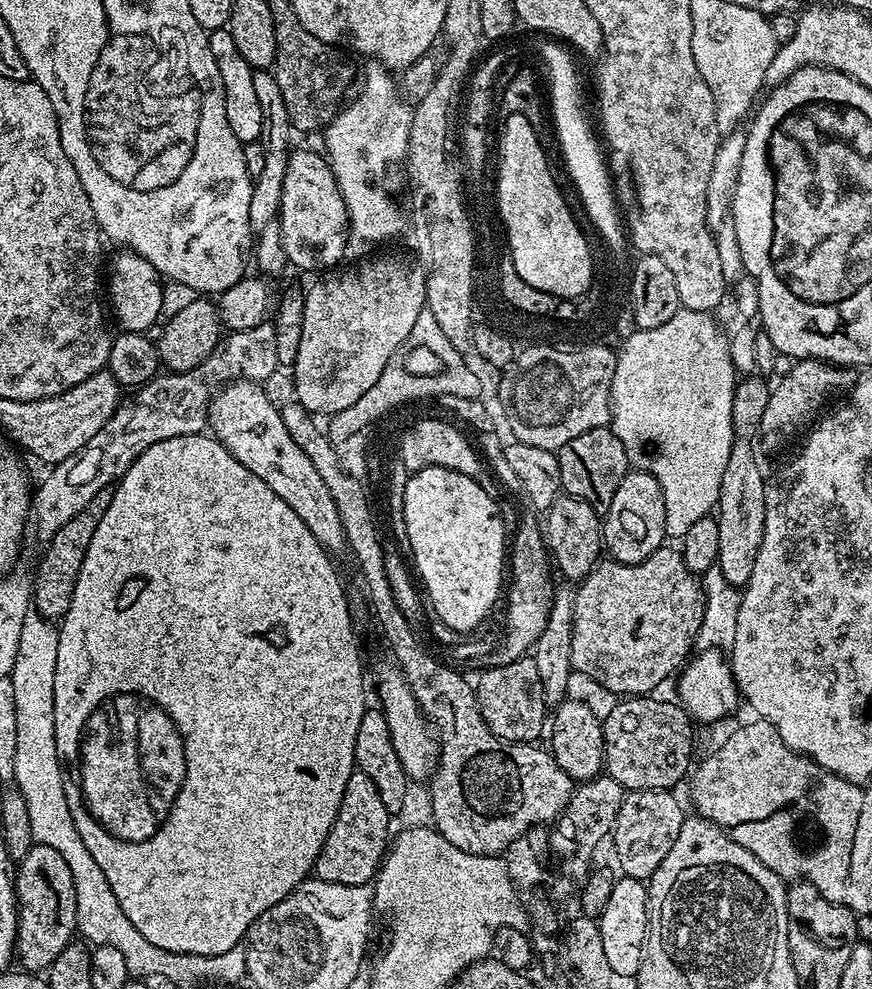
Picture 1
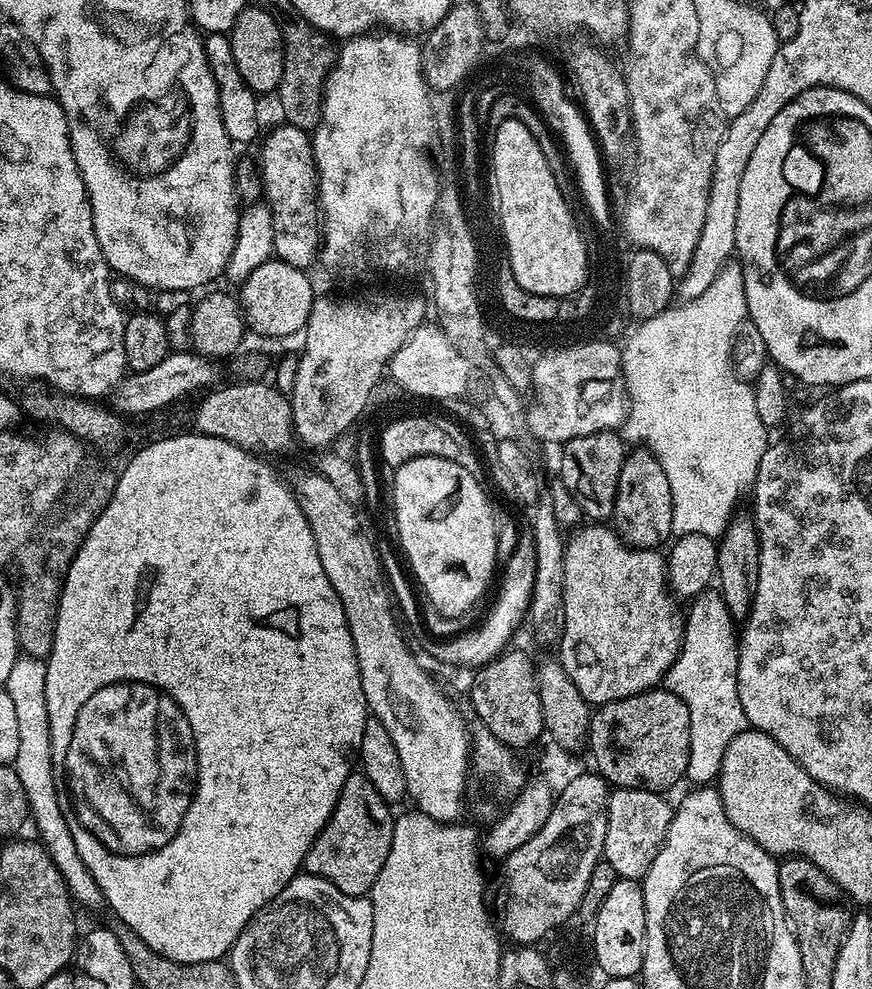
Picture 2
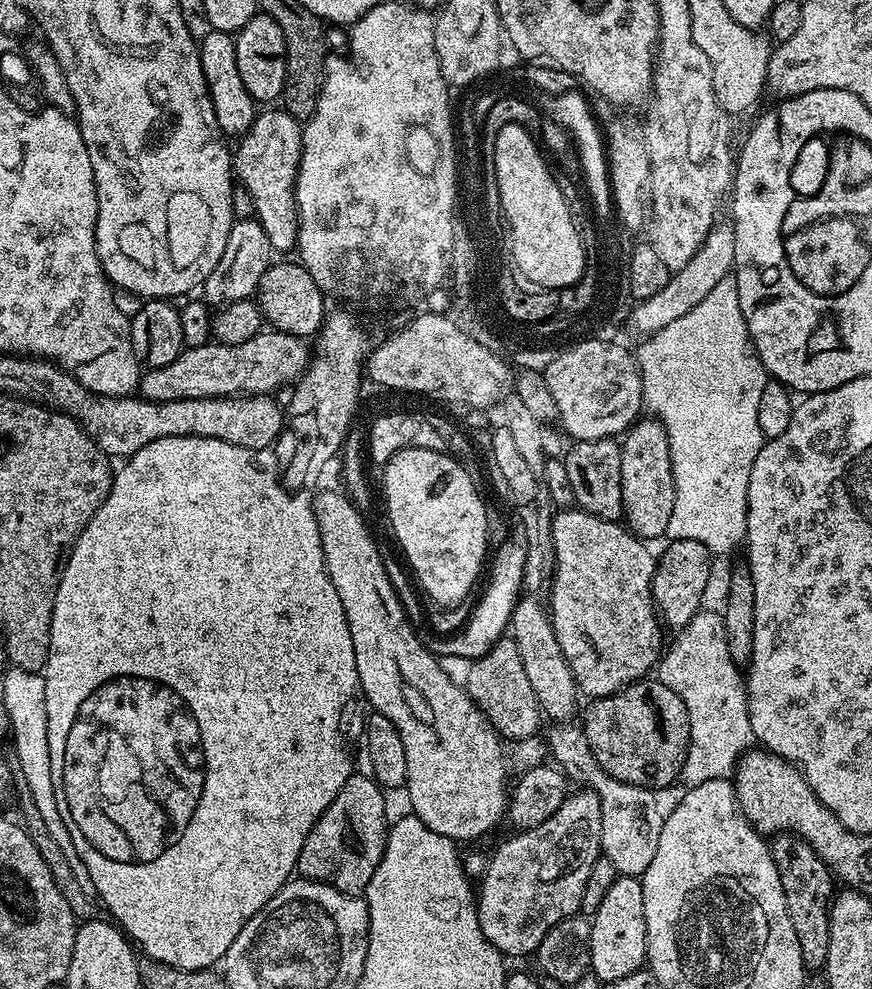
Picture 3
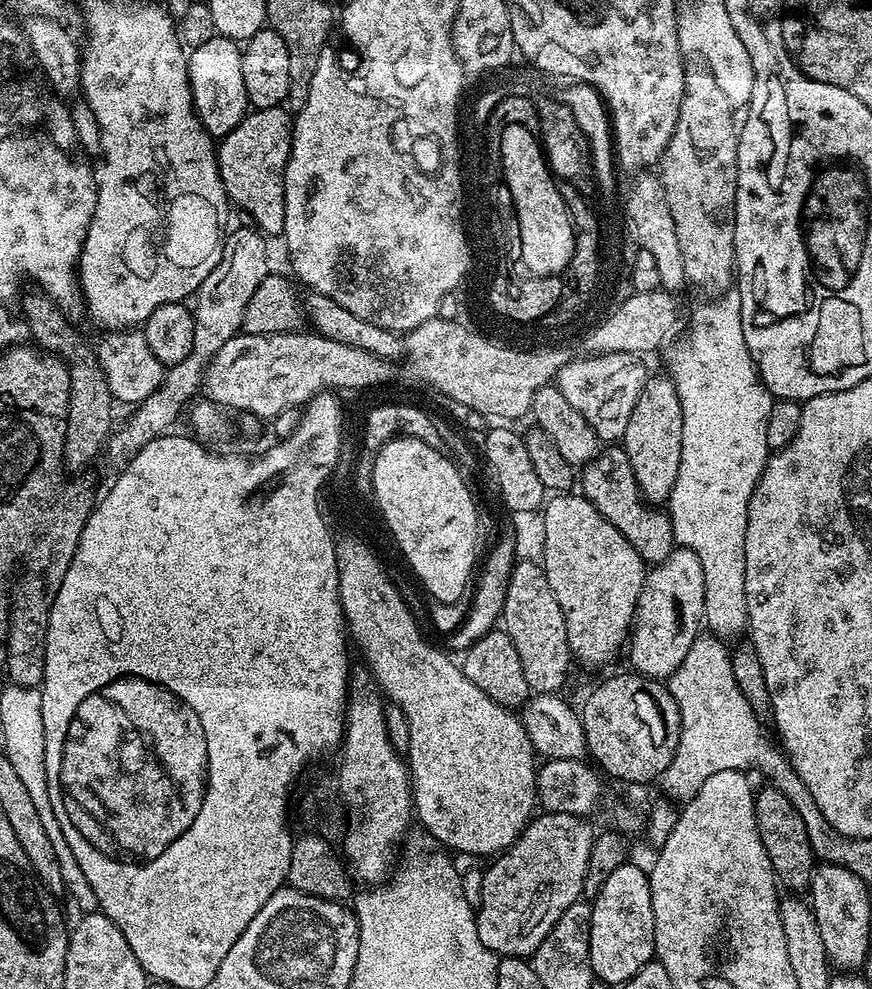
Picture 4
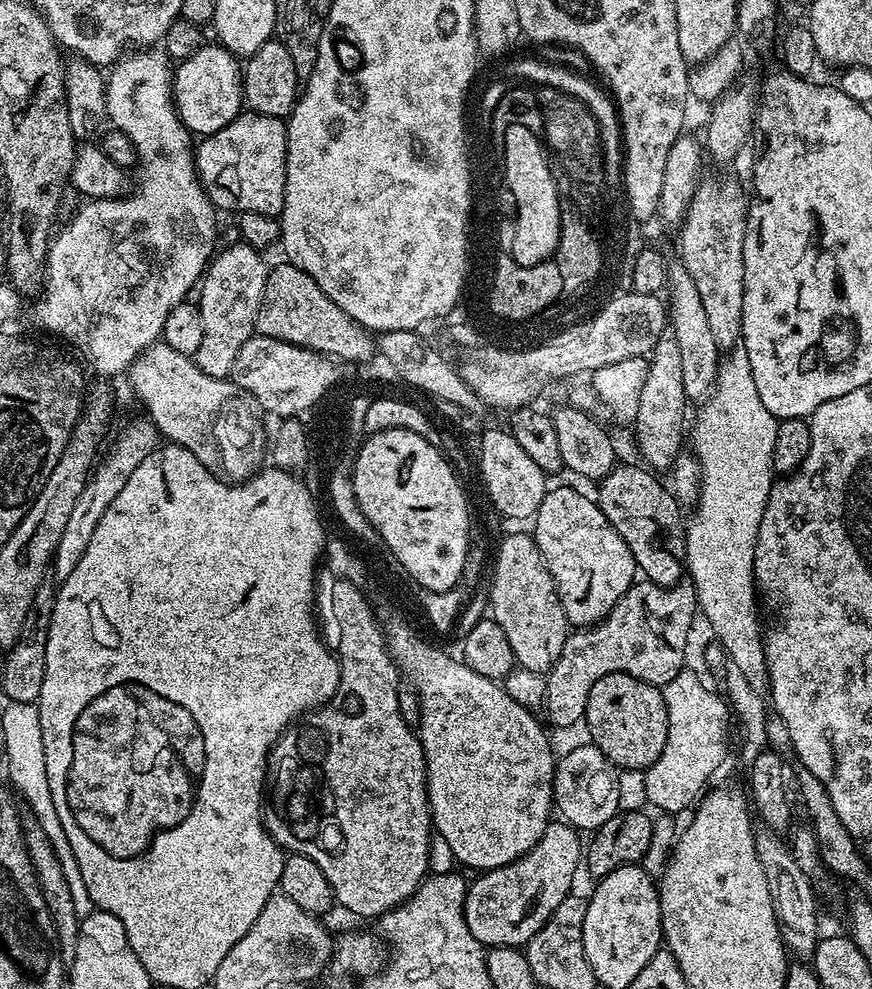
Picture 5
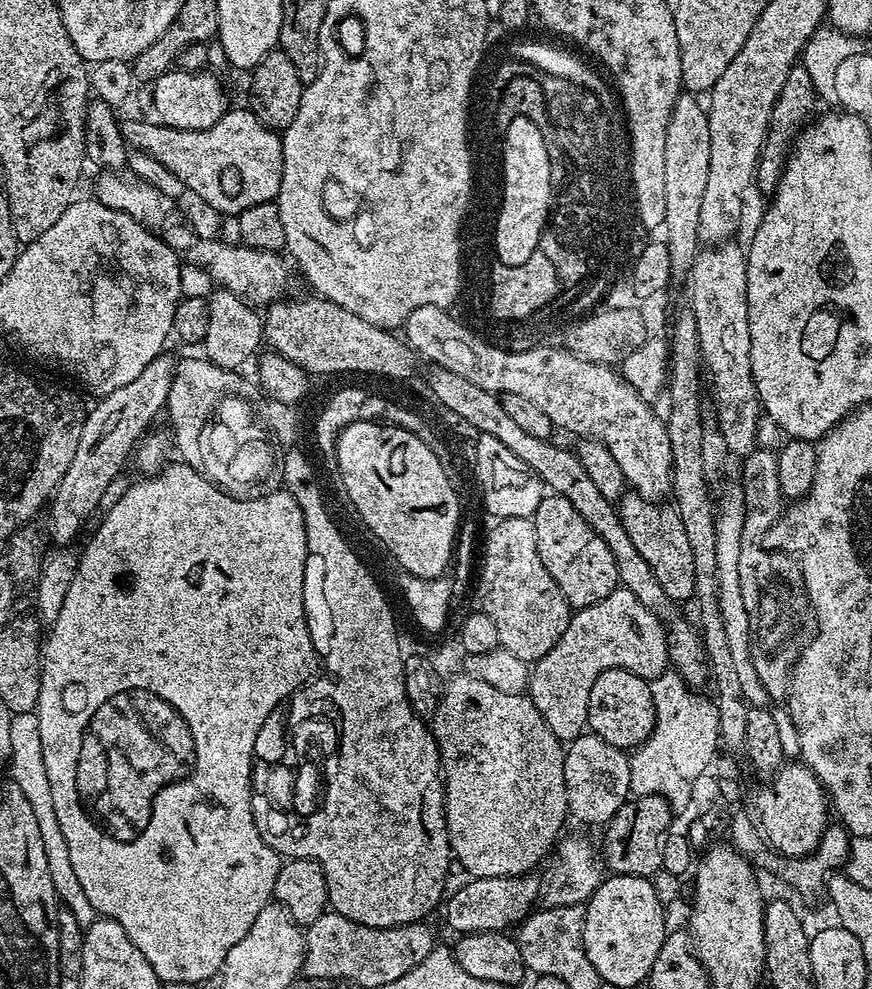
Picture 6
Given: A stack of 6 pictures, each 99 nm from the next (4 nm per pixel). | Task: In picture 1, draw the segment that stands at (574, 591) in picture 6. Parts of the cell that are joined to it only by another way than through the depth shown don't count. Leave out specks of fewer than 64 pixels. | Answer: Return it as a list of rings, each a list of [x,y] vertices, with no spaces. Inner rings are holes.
[[[661,546],[646,558],[637,564],[620,564],[617,560],[611,558],[601,559],[596,565],[596,569],[584,580],[575,585],[574,591],[574,622],[572,623],[572,641],[570,642],[570,658],[572,659],[573,669],[581,672],[588,680],[593,680],[596,684],[601,684],[608,692],[617,692],[617,697],[624,698],[629,696],[642,696],[655,693],[656,687],[667,678],[668,675],[679,673],[684,668],[686,661],[693,655],[696,648],[696,639],[698,638],[698,629],[702,626],[702,610],[704,609],[704,585],[701,577],[697,573],[691,572],[686,566],[683,555],[676,552],[669,546]]]

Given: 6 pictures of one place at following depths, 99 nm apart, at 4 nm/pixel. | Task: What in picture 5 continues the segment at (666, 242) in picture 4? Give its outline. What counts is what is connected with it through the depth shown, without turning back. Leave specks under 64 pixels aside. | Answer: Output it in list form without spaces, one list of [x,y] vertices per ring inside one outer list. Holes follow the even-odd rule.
[[[669,263],[667,292],[666,310],[670,319],[670,331],[675,334],[678,350],[682,353],[682,386],[686,390],[689,401],[700,402],[707,397],[716,382],[716,371],[722,359],[722,348],[716,343],[714,334],[710,330],[710,318],[706,318],[706,310],[702,306],[698,286],[694,286],[694,278],[690,278],[684,264]]]

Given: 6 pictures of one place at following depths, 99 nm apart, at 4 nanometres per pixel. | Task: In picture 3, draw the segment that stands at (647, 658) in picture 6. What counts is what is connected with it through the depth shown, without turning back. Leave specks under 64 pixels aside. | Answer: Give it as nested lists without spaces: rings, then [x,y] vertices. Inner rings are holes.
[[[674,540],[665,543],[664,553],[659,553],[656,562],[656,573],[652,579],[652,600],[656,604],[656,611],[663,623],[672,627],[672,630],[684,628],[694,618],[696,612],[701,611],[704,600],[704,591],[708,588],[708,579],[712,576],[712,553],[702,546],[702,542],[690,542],[689,540]]]

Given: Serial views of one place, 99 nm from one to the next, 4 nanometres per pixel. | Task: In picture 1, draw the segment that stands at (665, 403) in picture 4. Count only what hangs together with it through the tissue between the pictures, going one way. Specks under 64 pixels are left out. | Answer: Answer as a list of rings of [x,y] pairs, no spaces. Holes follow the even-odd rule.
[[[629,470],[618,490],[614,490],[614,498],[602,516],[602,544],[607,555],[620,564],[637,564],[661,548],[667,536],[666,502],[658,478],[648,472]]]

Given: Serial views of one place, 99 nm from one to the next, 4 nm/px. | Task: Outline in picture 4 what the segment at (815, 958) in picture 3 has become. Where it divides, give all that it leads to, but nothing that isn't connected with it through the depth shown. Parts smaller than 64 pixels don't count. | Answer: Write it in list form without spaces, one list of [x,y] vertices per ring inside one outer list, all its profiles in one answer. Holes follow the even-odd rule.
[[[771,786],[755,793],[756,797],[756,825],[762,846],[772,863],[772,870],[776,873],[779,883],[788,888],[807,889],[812,882],[814,857],[812,847],[806,838],[806,826],[802,818],[798,818],[798,810],[782,794],[782,790]]]

